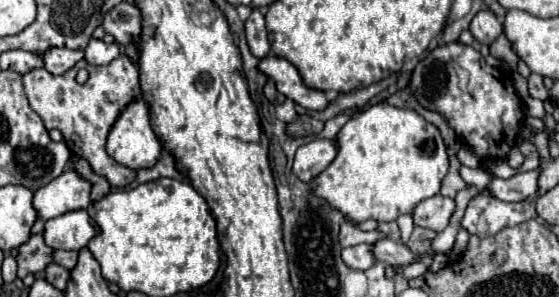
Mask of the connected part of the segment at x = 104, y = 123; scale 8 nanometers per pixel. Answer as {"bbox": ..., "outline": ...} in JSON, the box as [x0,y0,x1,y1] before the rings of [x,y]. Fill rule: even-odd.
{"bbox":[23,54,141,188],"outline":[[[121,54],[105,66],[91,66],[85,60],[81,60],[71,70],[59,76],[47,72],[45,68],[37,68],[23,76],[23,86],[31,108],[41,116],[45,128],[59,128],[69,150],[85,158],[95,174],[107,178],[109,184],[115,188],[123,188],[135,180],[135,172],[127,170],[125,166],[119,166],[105,150],[105,142],[113,124],[117,122],[121,112],[135,98],[141,96],[139,70],[127,54]],[[79,68],[89,70],[89,80],[85,84],[79,84],[75,80]]]}

